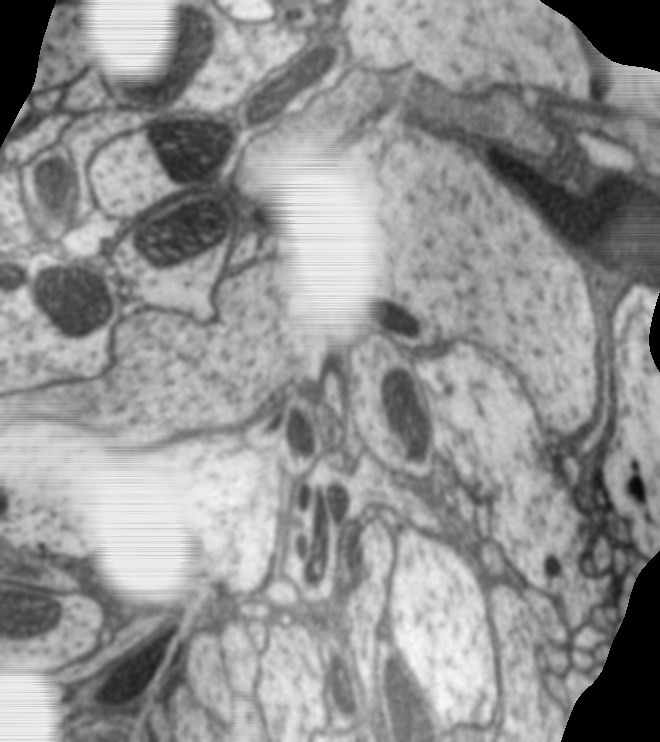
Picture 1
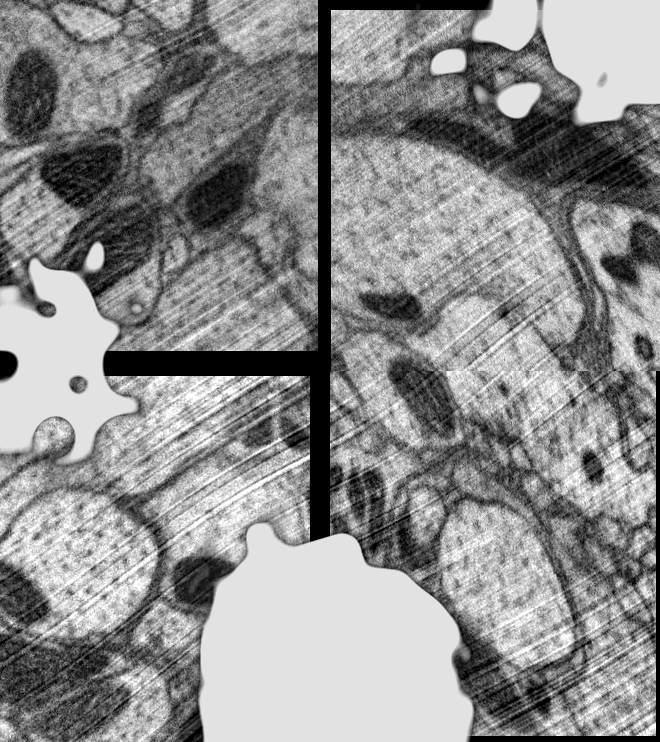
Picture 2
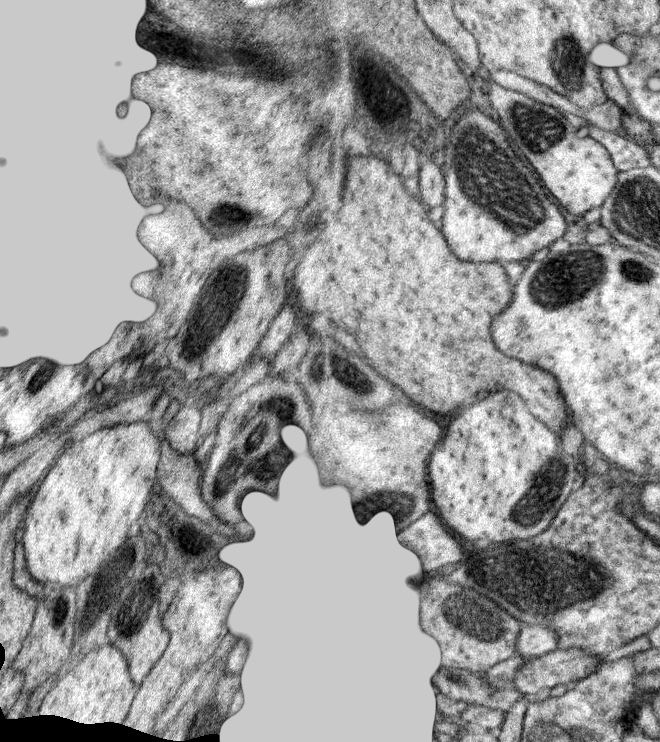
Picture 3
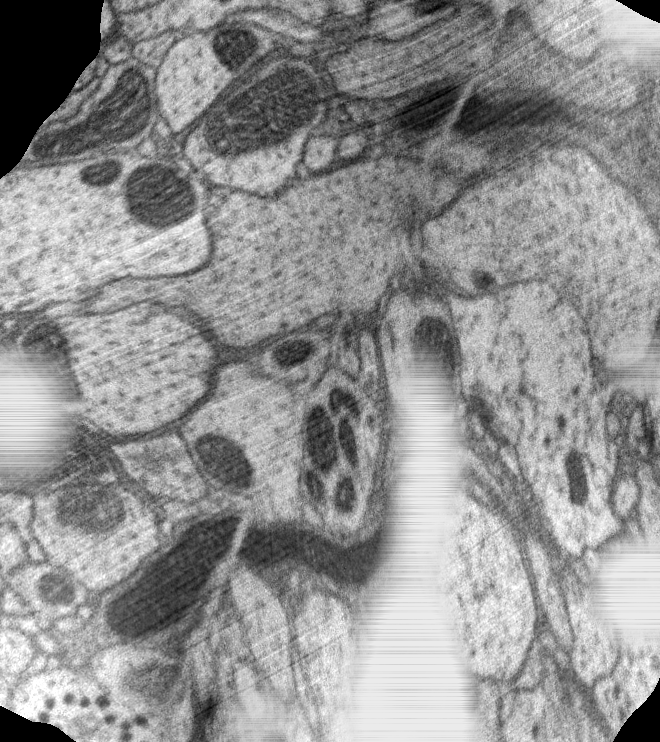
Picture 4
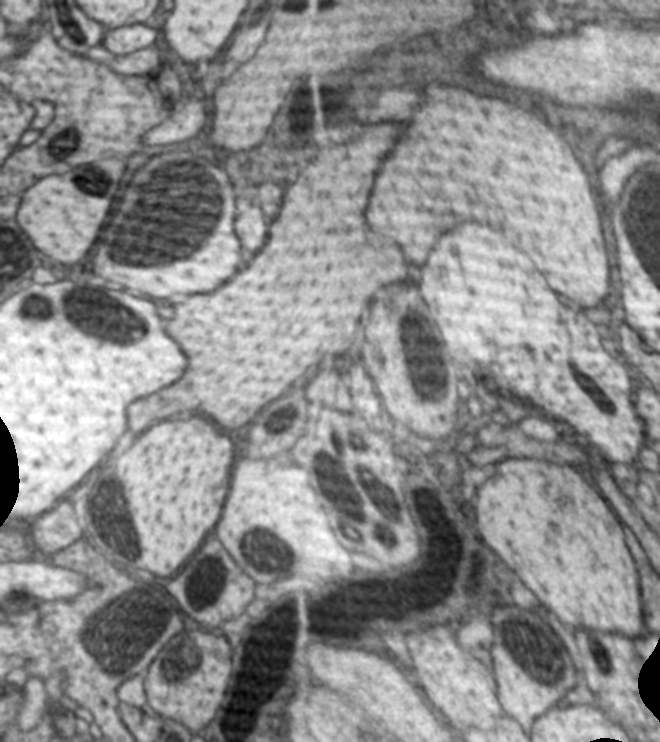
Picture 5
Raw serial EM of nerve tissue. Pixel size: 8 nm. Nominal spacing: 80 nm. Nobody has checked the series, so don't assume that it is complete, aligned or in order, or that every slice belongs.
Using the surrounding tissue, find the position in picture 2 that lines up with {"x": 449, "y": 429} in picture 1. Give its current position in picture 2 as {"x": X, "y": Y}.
{"x": 473, "y": 385}

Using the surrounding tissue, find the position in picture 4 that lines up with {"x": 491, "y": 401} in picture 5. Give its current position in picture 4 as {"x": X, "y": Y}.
{"x": 475, "y": 428}

